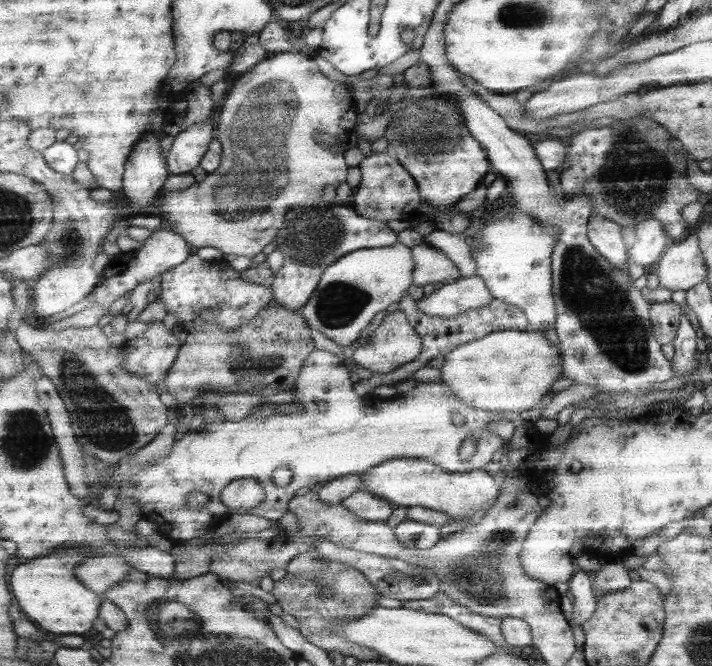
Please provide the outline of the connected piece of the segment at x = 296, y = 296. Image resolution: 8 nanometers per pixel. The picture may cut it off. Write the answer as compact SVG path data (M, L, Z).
M287 258L271 286L275 300L287 310L303 310L313 298L313 292L319 288L323 274L325 270L321 266L309 266L295 258Z

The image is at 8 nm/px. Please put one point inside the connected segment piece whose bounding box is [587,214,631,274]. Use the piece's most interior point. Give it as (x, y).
(605, 235)

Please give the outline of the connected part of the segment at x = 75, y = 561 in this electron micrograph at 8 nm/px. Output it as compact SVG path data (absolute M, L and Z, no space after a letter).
M67 548L57 550L45 558L35 558L27 564L21 564L11 574L13 594L19 606L23 608L23 616L29 616L41 628L47 628L55 634L83 634L95 626L101 618L103 598L97 592L89 590L77 576L77 568L85 564L93 554L83 548Z

